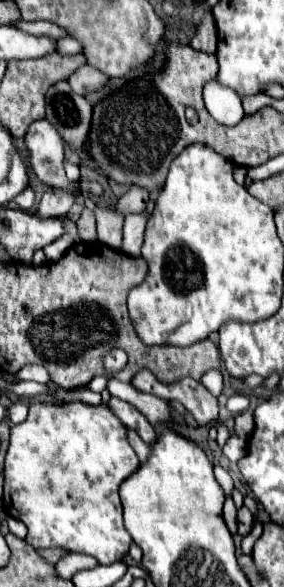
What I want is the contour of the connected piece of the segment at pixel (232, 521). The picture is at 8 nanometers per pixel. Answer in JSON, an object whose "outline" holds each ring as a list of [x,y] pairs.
{"outline":[[[225,496],[225,502],[223,507],[224,519],[226,520],[227,526],[232,534],[237,533],[237,526],[236,526],[236,514],[237,509],[233,502],[231,496]]]}

